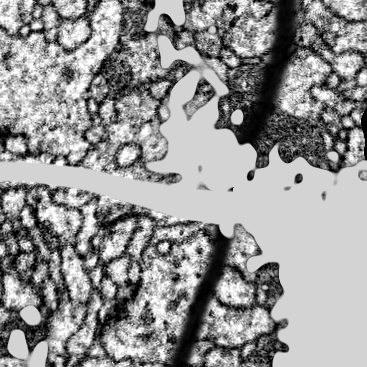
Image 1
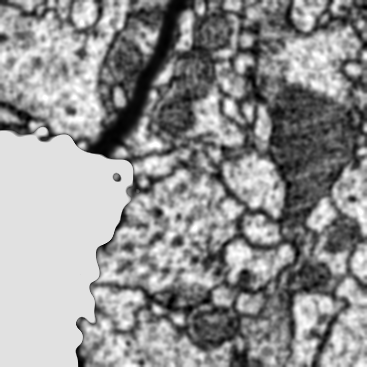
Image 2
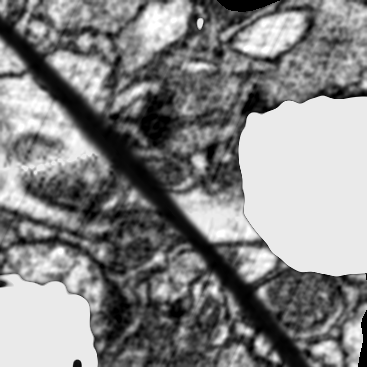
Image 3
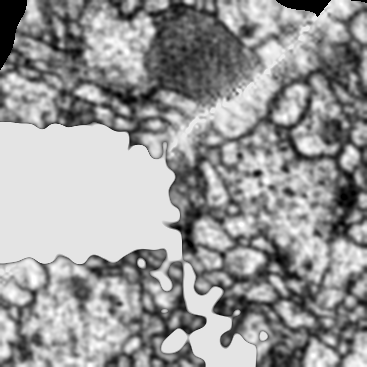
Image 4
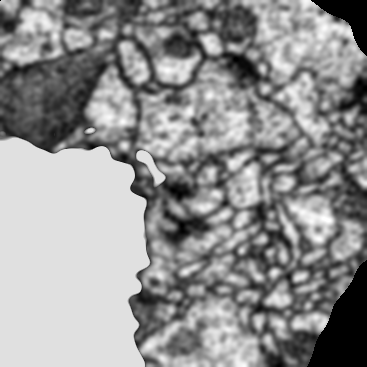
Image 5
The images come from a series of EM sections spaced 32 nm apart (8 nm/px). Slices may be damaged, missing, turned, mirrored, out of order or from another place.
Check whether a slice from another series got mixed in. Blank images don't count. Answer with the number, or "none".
3

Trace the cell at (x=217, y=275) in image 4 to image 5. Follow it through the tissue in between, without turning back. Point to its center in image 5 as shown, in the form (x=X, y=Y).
(x=244, y=217)

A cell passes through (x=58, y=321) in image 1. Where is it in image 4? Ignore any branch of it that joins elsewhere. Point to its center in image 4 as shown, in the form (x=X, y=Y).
(x=295, y=316)

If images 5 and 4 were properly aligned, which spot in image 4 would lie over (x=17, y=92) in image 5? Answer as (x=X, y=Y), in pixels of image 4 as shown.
(x=193, y=29)

